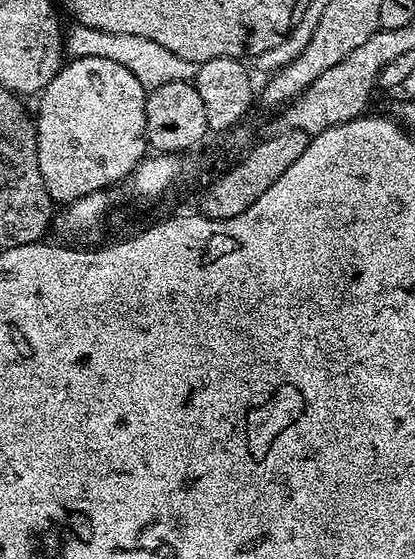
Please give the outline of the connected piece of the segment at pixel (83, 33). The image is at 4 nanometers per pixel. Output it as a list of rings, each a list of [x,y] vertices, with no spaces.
[[[76,24],[70,25],[65,35],[65,52],[70,59],[99,56],[99,60],[112,60],[115,64],[123,64],[145,91],[163,88],[163,84],[176,82],[193,82],[197,77],[198,63],[183,60],[183,56],[175,56],[175,52],[155,44],[155,40],[147,40],[144,36],[130,36],[124,32],[103,32],[99,28],[87,28]]]

